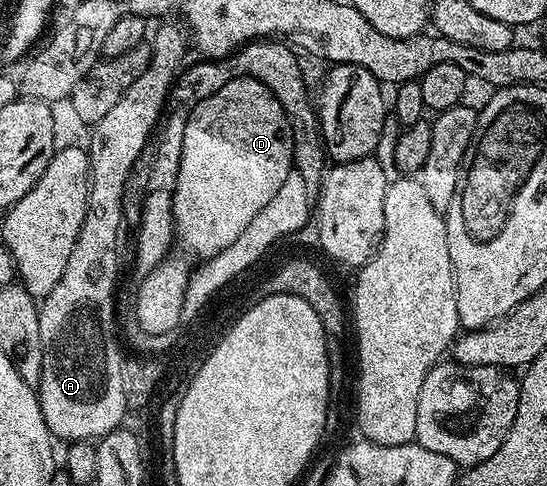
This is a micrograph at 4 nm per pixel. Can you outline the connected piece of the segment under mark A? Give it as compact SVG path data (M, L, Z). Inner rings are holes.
M171 23L160 24L163 26L156 33L154 30L150 38L151 63L145 72L139 76L137 83L133 83L133 87L129 87L129 91L125 91L121 99L117 99L117 103L100 121L94 122L90 130L91 186L87 189L85 219L81 223L77 243L73 243L73 255L69 255L69 264L65 266L57 287L53 287L53 291L49 291L49 295L42 298L39 305L43 348L41 379L37 386L39 406L52 438L60 442L63 440L63 443L94 442L120 428L124 424L123 413L128 410L119 382L119 352L124 347L120 345L121 333L116 326L115 314L115 280L119 277L119 228L123 225L123 192L127 189L127 180L130 179L139 156L144 156L147 143L164 116L163 104L169 101L171 86L175 84L176 76L184 64L183 56L189 50L189 37L184 26L167 24Z

